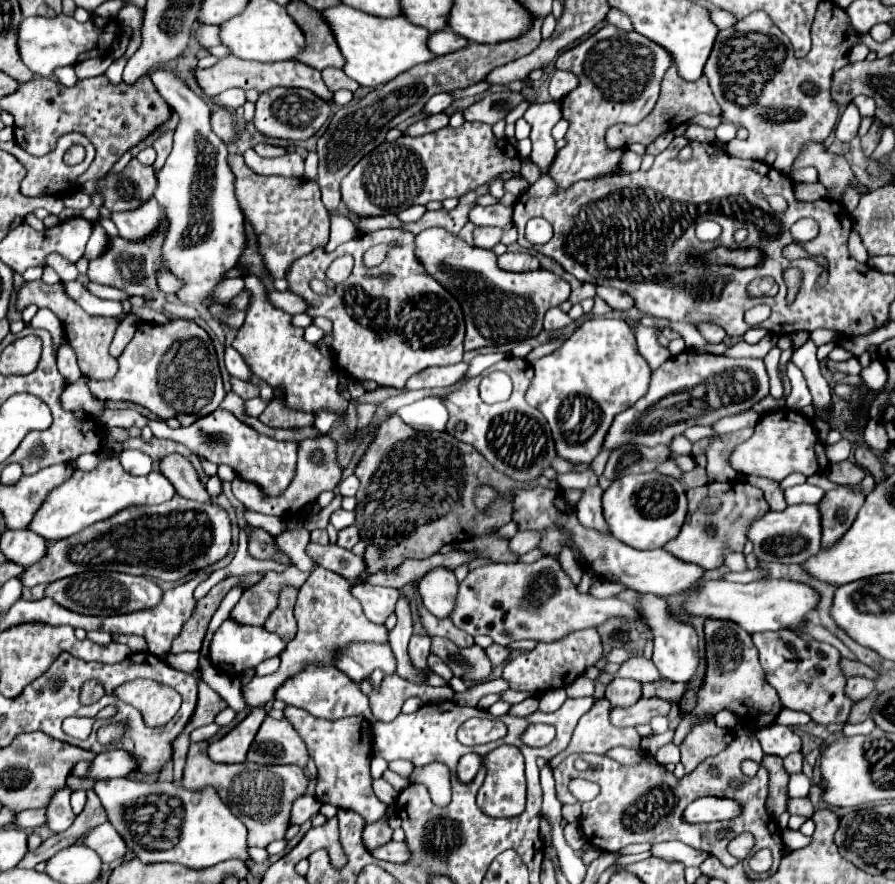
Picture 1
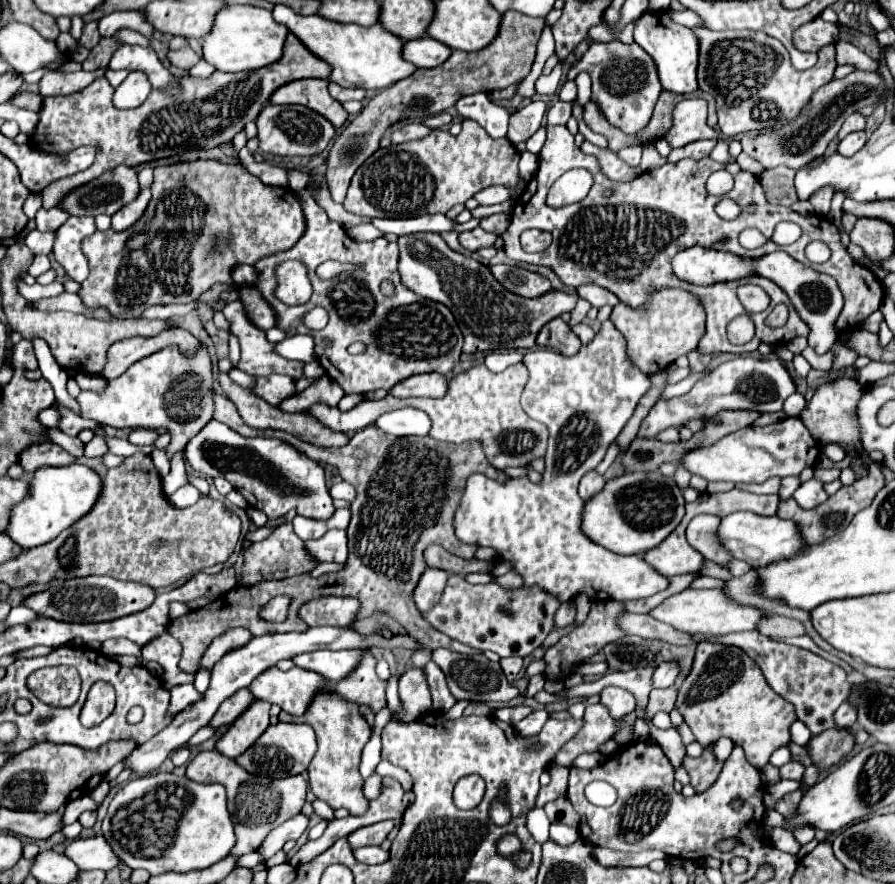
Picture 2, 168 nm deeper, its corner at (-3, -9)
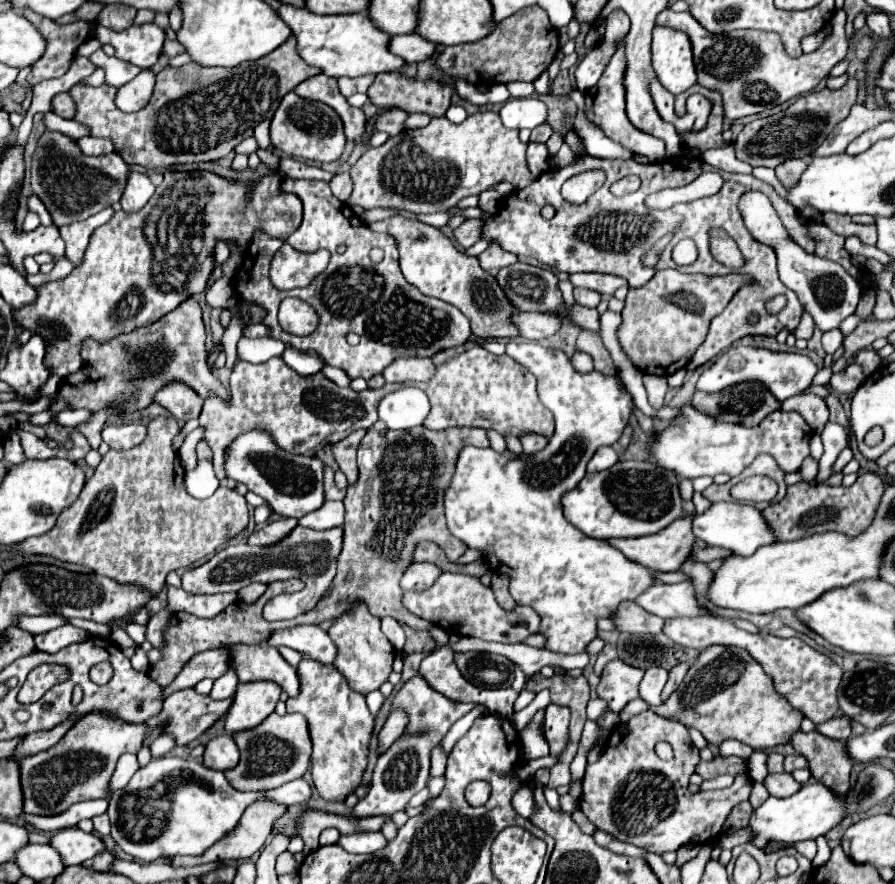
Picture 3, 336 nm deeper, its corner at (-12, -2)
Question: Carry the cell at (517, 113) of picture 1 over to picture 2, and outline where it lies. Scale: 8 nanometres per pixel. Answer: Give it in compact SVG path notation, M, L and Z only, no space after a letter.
M558 63L549 75L541 75L535 83L536 91L543 93L549 92L550 95L552 94L552 87L557 87L558 90L562 75L561 68L561 64Z

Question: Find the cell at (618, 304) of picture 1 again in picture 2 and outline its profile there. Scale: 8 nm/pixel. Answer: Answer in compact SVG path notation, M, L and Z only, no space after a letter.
M579 285L577 287L577 295L581 297L581 299L585 299L585 301L589 301L593 307L603 307L603 305L615 305L615 303L619 303L619 299L617 299L617 295L615 293L611 293L609 289L603 289L603 287L599 287L599 285Z

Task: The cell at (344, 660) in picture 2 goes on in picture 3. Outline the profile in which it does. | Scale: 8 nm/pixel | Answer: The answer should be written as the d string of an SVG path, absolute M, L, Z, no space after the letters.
M296 626L292 630L280 630L268 640L268 644L272 644L274 648L294 648L306 658L318 660L328 666L332 666L336 658L336 646L328 632L324 632L320 626Z

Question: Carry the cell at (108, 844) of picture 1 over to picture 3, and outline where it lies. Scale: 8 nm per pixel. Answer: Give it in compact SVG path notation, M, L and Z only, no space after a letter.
M80 828L60 830L50 844L62 854L66 866L82 864L84 860L90 860L92 856L98 856L100 852L106 850L106 844L102 842L100 836L96 836L94 832L86 834Z

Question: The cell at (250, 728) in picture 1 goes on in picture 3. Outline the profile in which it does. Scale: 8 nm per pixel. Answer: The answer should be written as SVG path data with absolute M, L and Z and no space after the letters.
M274 682L240 684L232 708L226 714L226 732L234 734L262 724L276 710L280 692L280 686Z

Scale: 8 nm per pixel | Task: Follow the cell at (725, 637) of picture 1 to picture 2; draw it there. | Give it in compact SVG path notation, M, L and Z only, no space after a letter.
M715 643L697 645L693 667L679 689L675 709L683 715L703 749L719 737L729 737L733 745L739 745L745 751L747 761L757 769L769 763L775 749L791 741L789 727L797 721L795 707L767 687L763 673L751 663L749 655L743 655L739 647Z

